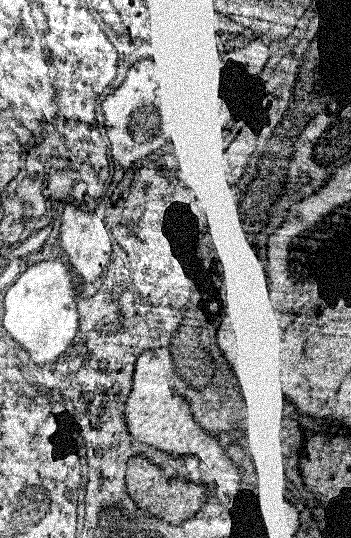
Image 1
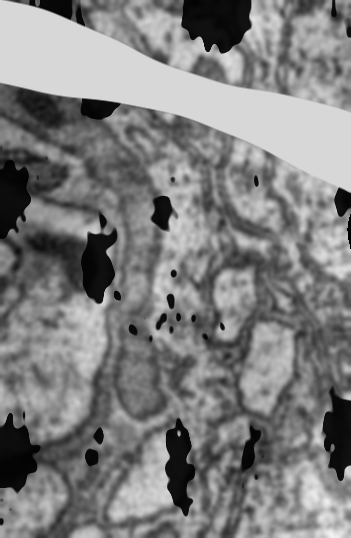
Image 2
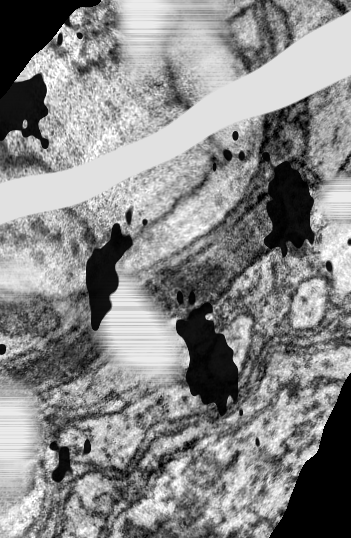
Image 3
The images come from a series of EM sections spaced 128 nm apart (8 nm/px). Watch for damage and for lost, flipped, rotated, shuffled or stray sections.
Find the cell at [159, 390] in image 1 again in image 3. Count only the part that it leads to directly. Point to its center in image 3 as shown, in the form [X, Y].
[344, 110]

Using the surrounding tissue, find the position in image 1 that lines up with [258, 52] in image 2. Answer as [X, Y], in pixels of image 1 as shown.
[90, 101]

